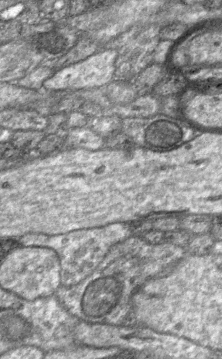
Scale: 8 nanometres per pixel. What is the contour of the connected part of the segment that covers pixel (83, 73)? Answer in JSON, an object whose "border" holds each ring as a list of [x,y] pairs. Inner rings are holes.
{"border":[[[100,48],[86,59],[56,70],[43,83],[46,92],[72,92],[86,88],[104,88],[114,80],[115,49]]]}

